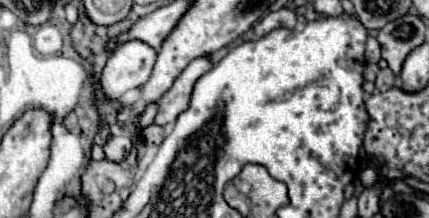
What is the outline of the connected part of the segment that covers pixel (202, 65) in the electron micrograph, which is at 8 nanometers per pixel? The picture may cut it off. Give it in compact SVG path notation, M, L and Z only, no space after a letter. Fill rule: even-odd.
M208 56L202 58L194 58L174 80L172 88L160 98L160 108L156 114L156 124L164 126L168 122L174 122L178 118L178 114L182 110L186 110L188 102L190 102L190 94L192 94L192 86L196 84L196 80L206 74L214 64L210 62Z

